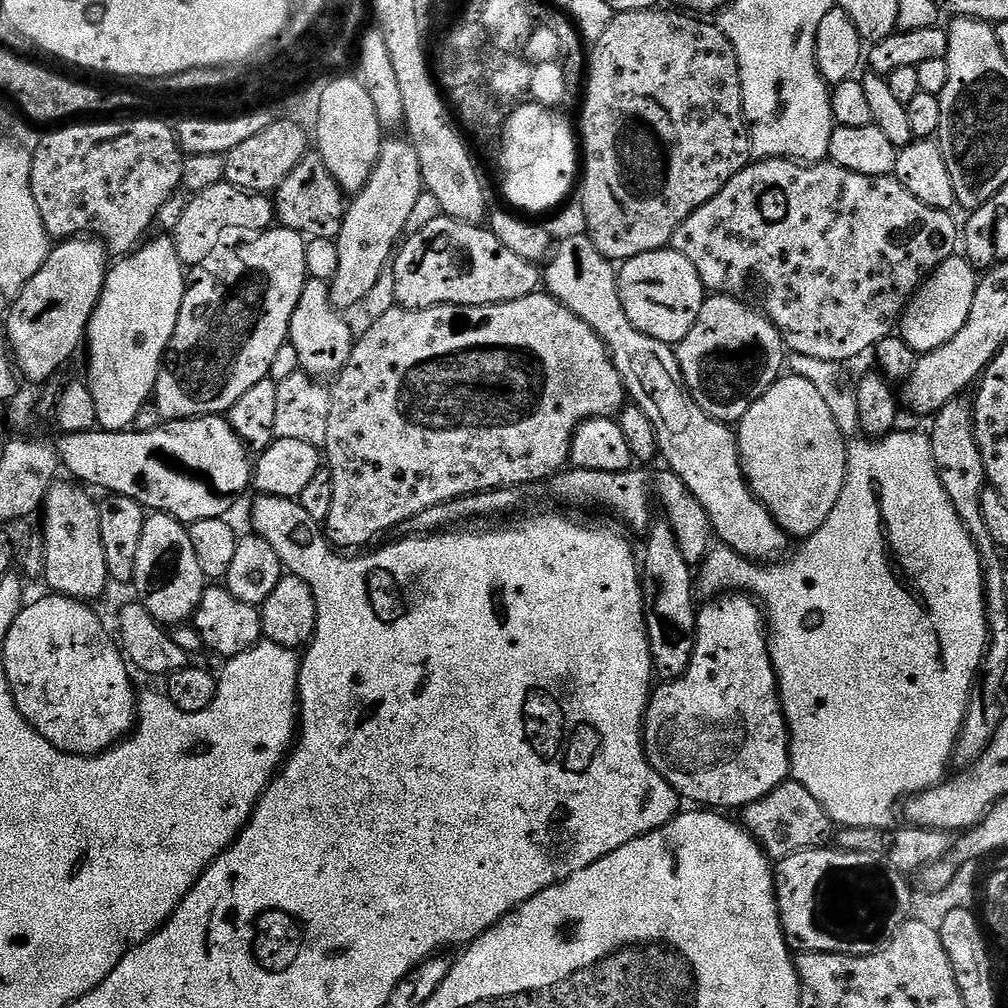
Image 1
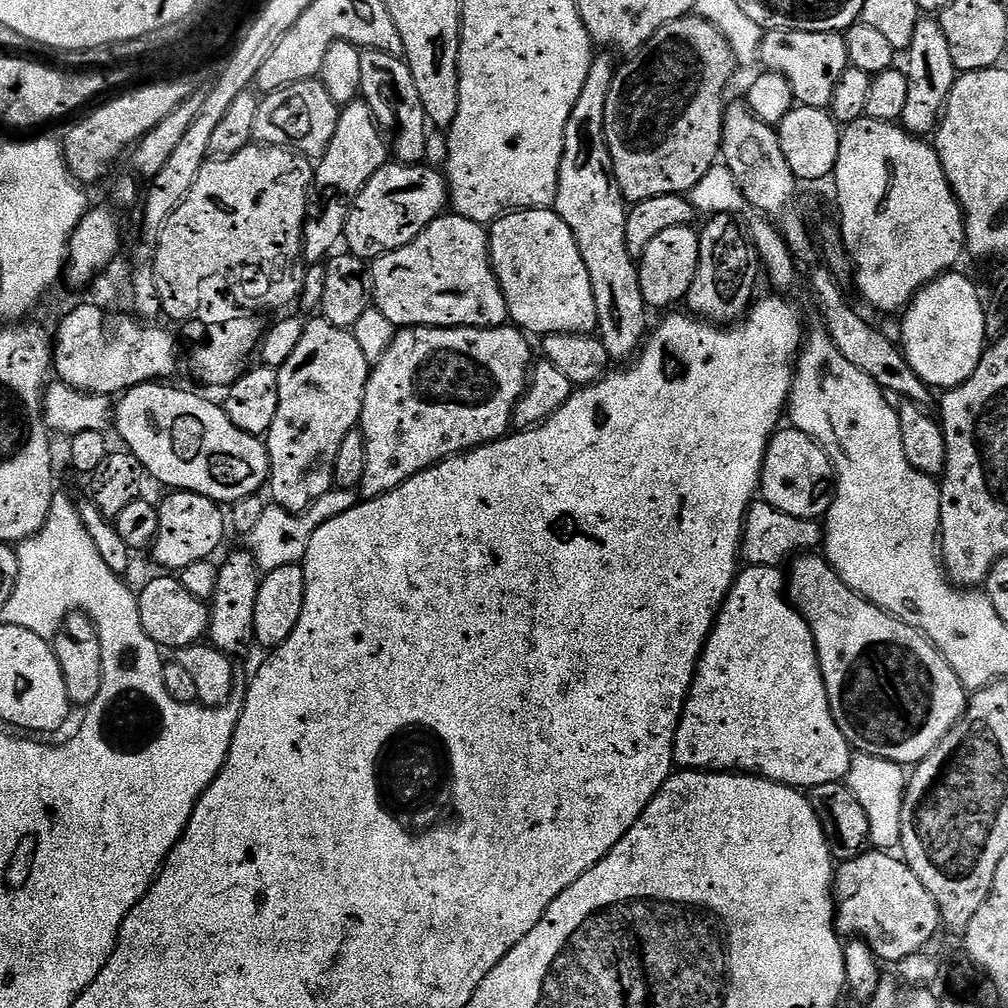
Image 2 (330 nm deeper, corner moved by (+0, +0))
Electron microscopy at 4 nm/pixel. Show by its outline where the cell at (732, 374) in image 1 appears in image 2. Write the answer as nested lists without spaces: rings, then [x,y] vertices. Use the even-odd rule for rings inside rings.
[[[716,214],[700,232],[700,253],[698,254],[698,270],[694,274],[694,282],[690,286],[686,297],[687,311],[691,315],[717,326],[732,326],[743,321],[748,314],[748,309],[754,303],[756,292],[756,279],[762,276],[762,261],[760,253],[747,227],[739,224],[737,217],[732,214]]]

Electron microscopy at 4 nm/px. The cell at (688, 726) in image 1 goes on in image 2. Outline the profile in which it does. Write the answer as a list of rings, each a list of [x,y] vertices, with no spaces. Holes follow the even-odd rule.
[[[751,566],[745,567],[743,571],[737,575],[735,582],[732,584],[732,588],[728,592],[728,597],[724,599],[724,604],[721,606],[719,612],[716,614],[716,622],[712,625],[712,633],[708,636],[708,641],[704,647],[704,653],[700,655],[700,661],[696,667],[696,677],[692,680],[692,688],[688,692],[688,700],[684,704],[684,713],[682,718],[678,722],[678,730],[676,731],[676,737],[674,738],[674,750],[672,751],[672,759],[675,767],[680,770],[687,770],[689,772],[739,772],[741,774],[747,774],[750,776],[761,776],[767,780],[773,780],[779,784],[785,784],[791,788],[799,788],[801,790],[811,790],[818,786],[826,786],[827,784],[841,783],[847,777],[850,766],[852,765],[852,757],[854,755],[854,749],[849,744],[848,739],[842,734],[842,730],[838,730],[838,722],[834,722],[834,714],[830,710],[830,702],[828,701],[828,695],[826,694],[826,686],[824,685],[824,679],[820,673],[820,659],[816,653],[816,643],[812,637],[812,631],[810,626],[805,622],[804,617],[792,607],[789,597],[786,595],[786,576],[780,568],[753,568]]]

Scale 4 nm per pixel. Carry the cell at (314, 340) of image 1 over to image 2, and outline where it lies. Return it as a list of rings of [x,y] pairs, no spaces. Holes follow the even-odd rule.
[[[312,318],[305,323],[302,338],[298,338],[298,346],[294,346],[294,354],[290,354],[278,370],[278,414],[274,414],[274,422],[266,434],[272,471],[267,487],[272,488],[271,499],[287,512],[305,512],[334,487],[338,449],[346,434],[359,425],[369,371],[370,362],[349,329],[334,326],[323,318]]]

